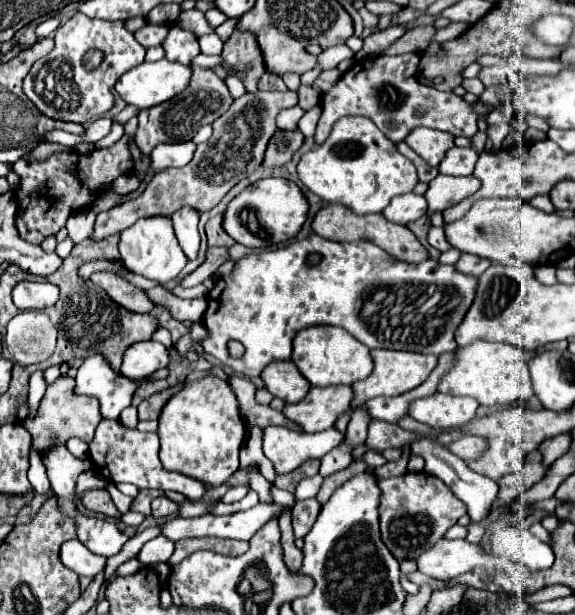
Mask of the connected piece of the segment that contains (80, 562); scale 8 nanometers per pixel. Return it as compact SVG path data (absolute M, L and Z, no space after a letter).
M78 539L74 541L66 541L62 545L62 553L60 559L66 567L70 567L74 573L81 576L94 578L104 567L106 567L106 557L96 555L92 551L88 551Z

